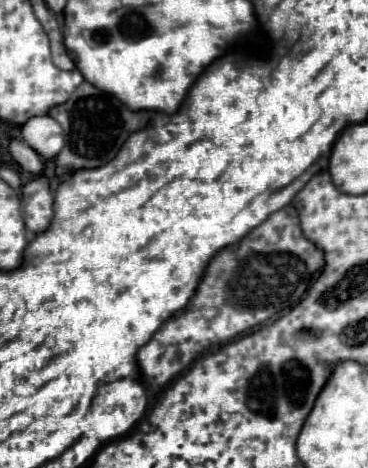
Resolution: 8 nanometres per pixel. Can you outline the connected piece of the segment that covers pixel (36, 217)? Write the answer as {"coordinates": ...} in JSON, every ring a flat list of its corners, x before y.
{"coordinates":[[36,176,22,188,22,206,24,206,24,222,26,228,40,234,50,226,54,216,52,210,54,194,50,190,50,182,46,176]]}

